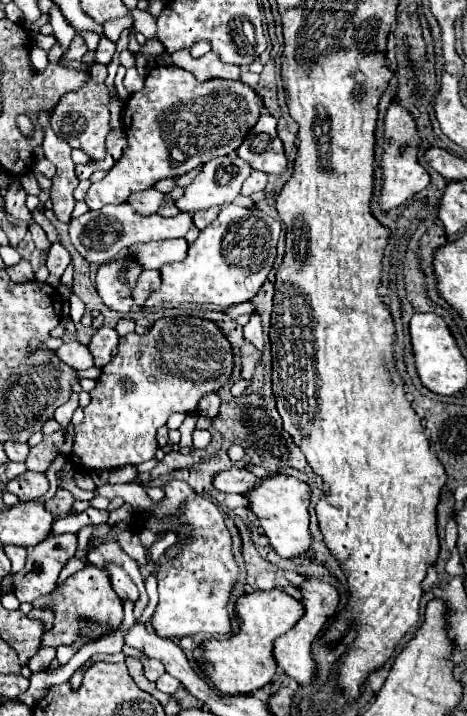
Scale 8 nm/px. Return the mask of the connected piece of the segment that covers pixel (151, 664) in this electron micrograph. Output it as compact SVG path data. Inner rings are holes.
M144 659L144 677L148 681L156 681L164 673L164 665L158 659Z

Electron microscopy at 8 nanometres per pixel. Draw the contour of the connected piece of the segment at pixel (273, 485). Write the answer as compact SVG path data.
M272 475L260 479L248 493L248 509L256 517L258 527L270 539L270 547L284 559L298 557L310 547L308 533L308 503L310 503L310 487L300 483L298 479L286 475Z

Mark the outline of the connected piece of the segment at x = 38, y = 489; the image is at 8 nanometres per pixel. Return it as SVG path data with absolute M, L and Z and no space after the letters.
M26 471L24 475L18 475L16 479L8 481L6 489L16 495L20 501L32 501L38 499L42 495L46 495L46 491L50 489L44 473L34 473L34 471Z

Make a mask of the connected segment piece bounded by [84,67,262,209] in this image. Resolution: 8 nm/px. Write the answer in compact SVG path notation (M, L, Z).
M156 67L144 79L142 91L124 105L124 133L128 147L108 175L92 183L84 201L90 209L110 203L124 203L134 191L150 189L158 179L180 177L208 159L228 155L238 149L248 129L260 117L260 97L240 81L210 79L200 83L180 67Z

